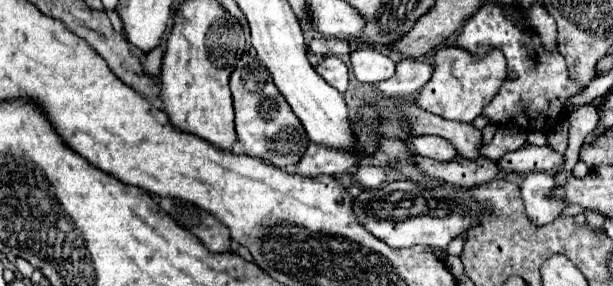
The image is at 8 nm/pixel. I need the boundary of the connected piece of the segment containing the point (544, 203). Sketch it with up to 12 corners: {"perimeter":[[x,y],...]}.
{"perimeter":[[532,172],[522,200],[532,224],[550,224],[564,210],[554,178]]}

